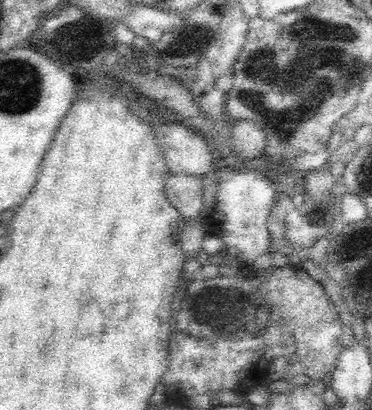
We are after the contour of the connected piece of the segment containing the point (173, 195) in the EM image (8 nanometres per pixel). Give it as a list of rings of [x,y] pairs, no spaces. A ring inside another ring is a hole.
[[[168,174],[164,182],[164,193],[170,203],[187,220],[203,213],[203,177],[186,174]]]

